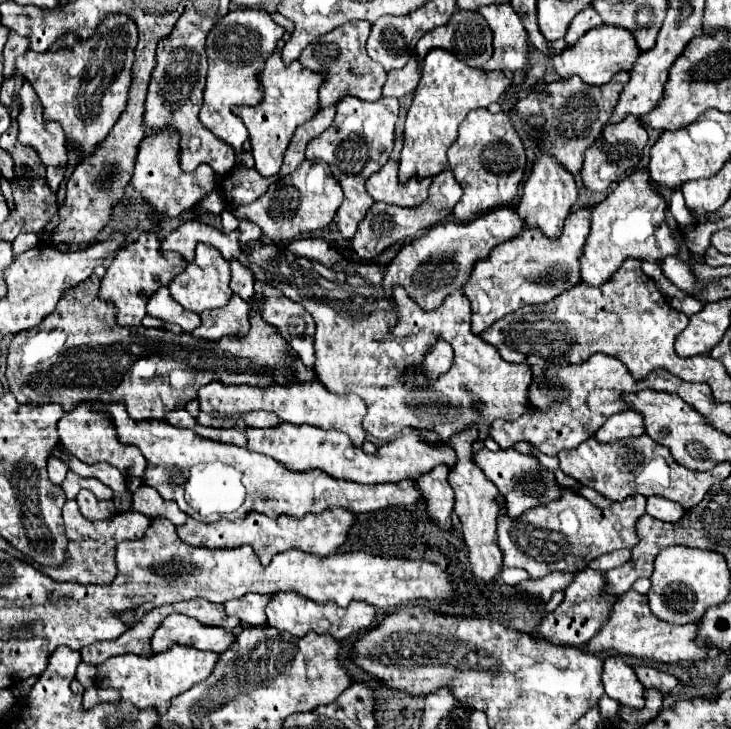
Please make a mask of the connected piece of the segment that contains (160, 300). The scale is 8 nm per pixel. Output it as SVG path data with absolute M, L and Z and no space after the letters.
M159 288L159 292L155 292L155 296L151 296L151 300L147 302L147 314L153 318L159 318L163 322L173 322L173 324L181 326L183 332L193 332L201 324L199 314L185 310L181 304L177 304L171 298L169 288Z

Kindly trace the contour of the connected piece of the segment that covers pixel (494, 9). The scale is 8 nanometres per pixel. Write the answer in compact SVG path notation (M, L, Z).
M511 4L483 6L479 14L485 16L493 30L493 56L485 64L485 70L525 70L529 64L529 44L527 30L523 28L519 16Z

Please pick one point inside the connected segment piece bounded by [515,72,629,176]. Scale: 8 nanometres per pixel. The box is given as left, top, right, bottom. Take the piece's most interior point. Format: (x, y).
(575, 113)

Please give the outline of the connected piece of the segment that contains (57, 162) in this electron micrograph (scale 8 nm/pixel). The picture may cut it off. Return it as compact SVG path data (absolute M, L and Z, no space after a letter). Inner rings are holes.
M27 80L21 86L19 102L23 104L23 108L19 110L19 120L17 120L17 124L19 124L19 142L27 144L27 146L31 146L39 152L39 158L43 160L43 164L47 168L47 184L51 184L51 190L57 192L61 180L67 174L67 148L65 148L63 128L57 122L45 122L43 120L43 106L39 104L39 98L35 96L35 92L27 84Z

